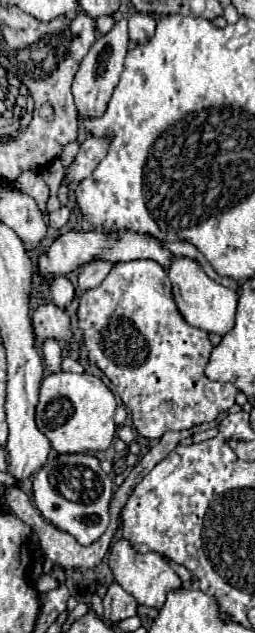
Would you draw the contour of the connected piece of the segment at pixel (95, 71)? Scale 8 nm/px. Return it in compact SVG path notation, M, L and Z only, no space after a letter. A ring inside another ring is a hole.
M120 19L108 35L102 35L94 41L92 49L88 51L88 55L80 63L80 69L74 77L72 93L74 93L76 107L78 107L82 117L86 117L86 115L98 117L98 115L104 113L104 109L106 109L106 105L112 97L112 91L114 91L114 87L120 79L126 51L128 51L128 23L126 23L126 19Z

